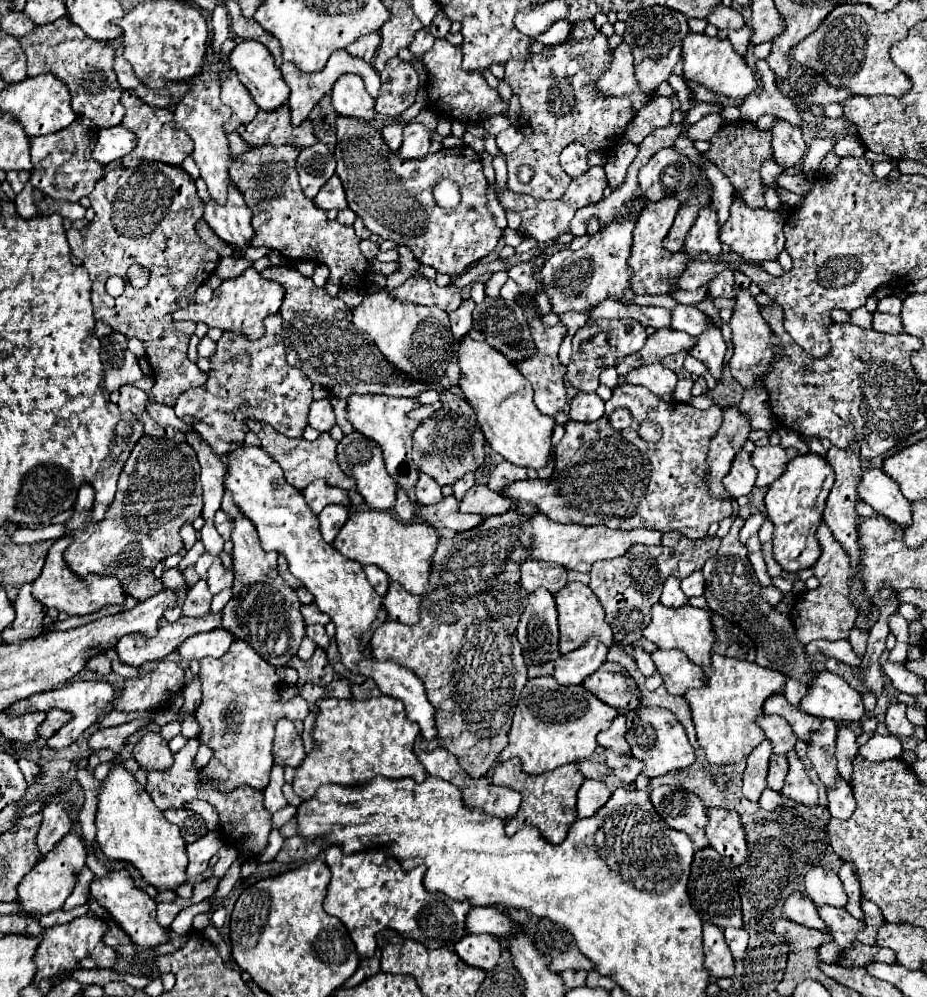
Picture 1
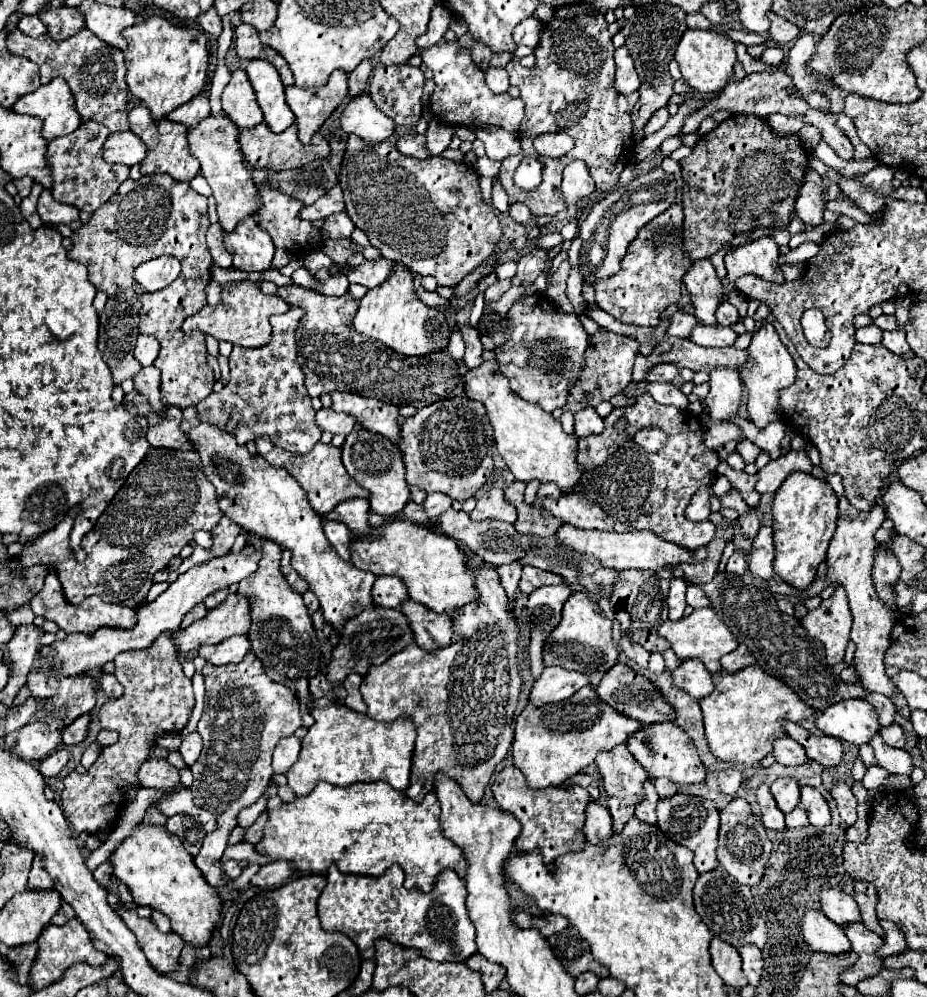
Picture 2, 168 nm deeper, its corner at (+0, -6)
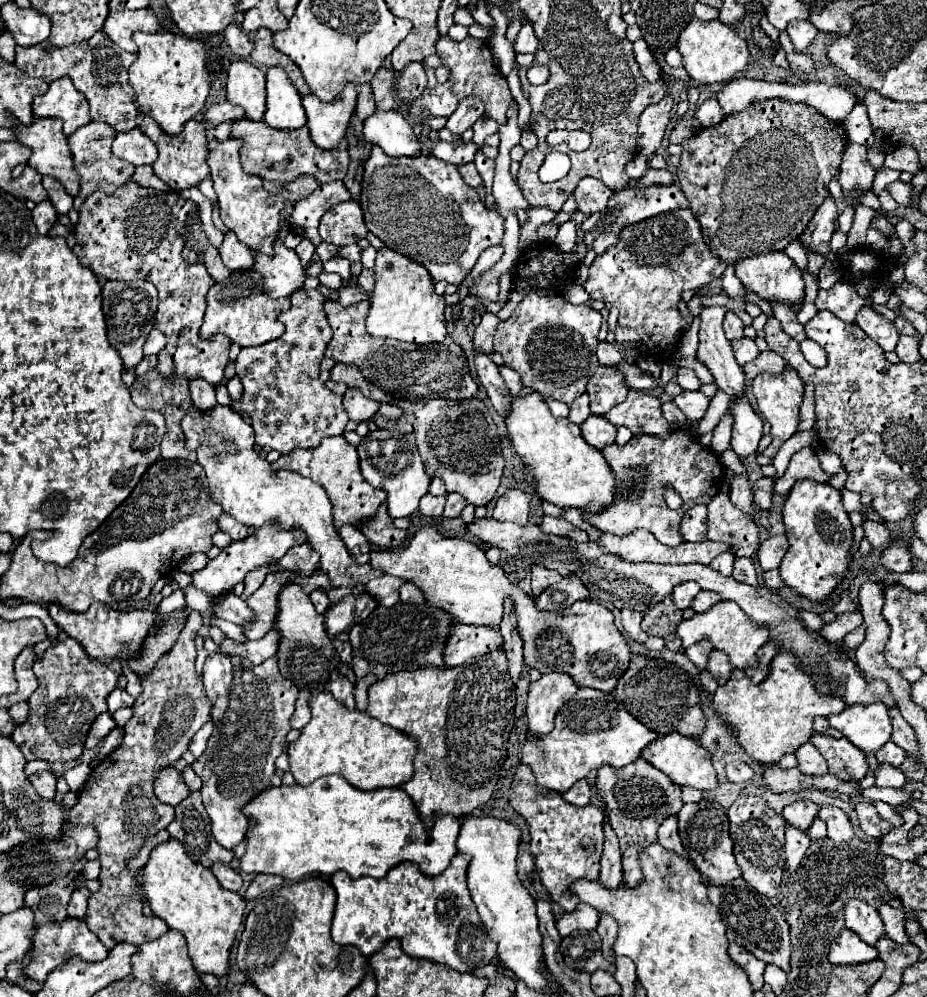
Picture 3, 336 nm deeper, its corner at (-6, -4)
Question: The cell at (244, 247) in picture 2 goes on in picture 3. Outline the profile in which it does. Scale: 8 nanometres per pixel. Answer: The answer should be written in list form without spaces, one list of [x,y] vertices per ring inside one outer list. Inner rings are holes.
[[[281,239],[275,245],[275,257],[265,257],[263,253],[255,253],[255,269],[263,273],[265,293],[269,297],[289,297],[299,291],[305,283],[305,269],[293,249],[287,249]]]

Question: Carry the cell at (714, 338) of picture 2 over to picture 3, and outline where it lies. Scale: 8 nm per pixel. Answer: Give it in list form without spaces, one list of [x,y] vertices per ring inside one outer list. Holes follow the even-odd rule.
[[[743,337],[741,341],[733,341],[731,343],[733,351],[735,351],[735,359],[739,363],[739,367],[745,367],[749,361],[753,361],[761,351],[757,349],[755,341],[749,339],[749,337]]]

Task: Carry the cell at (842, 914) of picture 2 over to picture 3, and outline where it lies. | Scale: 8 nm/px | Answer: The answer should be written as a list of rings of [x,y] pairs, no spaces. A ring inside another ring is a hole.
[[[849,901],[845,907],[847,927],[857,933],[867,945],[875,945],[885,935],[885,923],[877,909],[865,905],[865,901]]]

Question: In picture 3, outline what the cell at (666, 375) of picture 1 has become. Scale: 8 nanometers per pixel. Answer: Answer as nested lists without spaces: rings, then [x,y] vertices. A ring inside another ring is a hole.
[[[683,391],[681,395],[677,395],[677,397],[673,397],[673,403],[685,413],[685,417],[691,421],[691,419],[695,419],[695,421],[699,421],[703,415],[705,415],[705,411],[707,411],[707,407],[709,407],[709,397],[707,395],[703,395],[701,391]]]

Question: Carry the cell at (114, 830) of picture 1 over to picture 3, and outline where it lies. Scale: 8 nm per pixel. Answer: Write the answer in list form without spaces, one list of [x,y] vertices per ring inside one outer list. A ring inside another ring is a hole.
[[[167,841],[155,847],[141,877],[153,913],[161,917],[169,929],[177,929],[185,935],[197,973],[211,973],[217,977],[227,975],[229,955],[245,913],[245,901],[241,895],[221,889],[211,869],[189,859],[179,841]]]

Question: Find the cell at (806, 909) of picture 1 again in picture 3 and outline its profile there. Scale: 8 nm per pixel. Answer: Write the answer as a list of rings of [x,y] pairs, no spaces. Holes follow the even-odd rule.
[[[845,929],[841,935],[831,943],[829,961],[833,965],[859,965],[877,959],[877,949],[865,945],[853,931]]]

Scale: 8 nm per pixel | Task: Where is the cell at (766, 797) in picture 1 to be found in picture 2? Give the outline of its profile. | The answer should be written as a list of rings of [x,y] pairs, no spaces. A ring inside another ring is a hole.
[[[795,807],[793,811],[785,813],[785,825],[787,827],[799,827],[799,825],[807,825],[807,815],[801,807]]]

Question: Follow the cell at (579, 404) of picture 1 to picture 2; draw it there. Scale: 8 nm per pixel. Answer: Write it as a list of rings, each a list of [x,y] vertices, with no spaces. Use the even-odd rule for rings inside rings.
[[[585,407],[575,413],[575,435],[585,437],[603,431],[603,419],[593,407]]]

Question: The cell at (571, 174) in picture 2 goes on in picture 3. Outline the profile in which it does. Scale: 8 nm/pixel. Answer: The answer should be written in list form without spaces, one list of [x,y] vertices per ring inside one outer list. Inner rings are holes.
[[[585,177],[585,179],[579,181],[573,195],[575,195],[575,201],[577,201],[577,209],[585,215],[591,215],[591,213],[597,213],[597,211],[605,211],[607,201],[613,195],[613,191],[605,183],[597,181],[593,177],[589,177],[589,179]]]

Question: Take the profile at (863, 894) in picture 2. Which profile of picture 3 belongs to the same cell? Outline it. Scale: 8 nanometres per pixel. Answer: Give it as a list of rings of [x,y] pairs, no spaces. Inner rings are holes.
[[[895,903],[881,905],[879,913],[881,913],[883,921],[885,921],[885,931],[887,931],[887,937],[889,937],[889,939],[893,939],[895,943],[909,943],[907,931],[905,931],[907,913],[905,913],[903,903],[901,903],[901,909],[899,909],[899,907],[895,907]]]

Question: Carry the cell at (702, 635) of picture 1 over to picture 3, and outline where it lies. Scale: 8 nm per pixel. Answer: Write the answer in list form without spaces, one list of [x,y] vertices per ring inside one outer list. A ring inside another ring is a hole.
[[[719,601],[715,603],[709,611],[703,613],[695,613],[691,619],[683,621],[677,627],[677,635],[683,641],[683,647],[689,647],[701,639],[707,639],[713,643],[715,649],[725,651],[733,663],[733,667],[737,669],[747,669],[747,667],[757,667],[759,665],[759,657],[757,651],[769,641],[769,629],[767,625],[757,625],[755,621],[751,621],[733,601]]]

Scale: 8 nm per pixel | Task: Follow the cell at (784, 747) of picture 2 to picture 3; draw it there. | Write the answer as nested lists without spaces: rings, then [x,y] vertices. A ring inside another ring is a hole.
[[[813,743],[801,745],[801,749],[797,749],[795,755],[799,759],[801,773],[805,775],[825,775],[827,773],[827,761]]]

